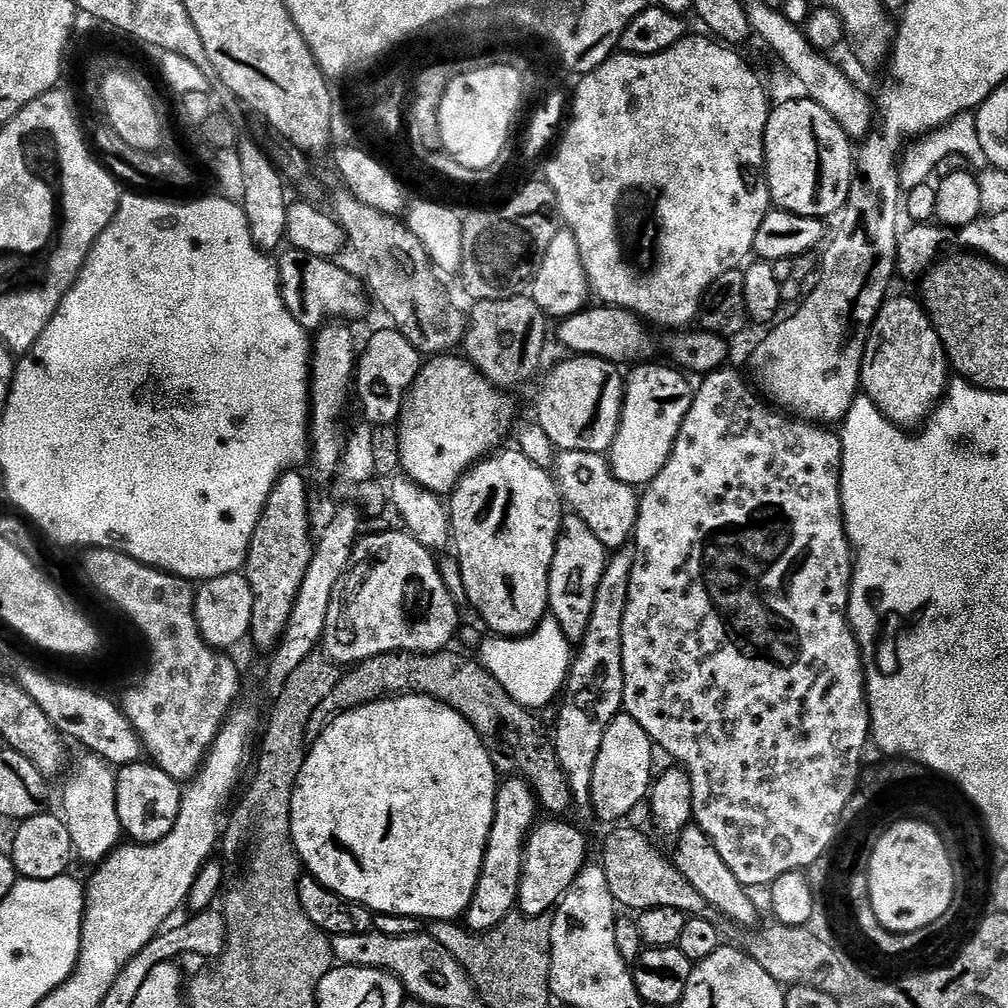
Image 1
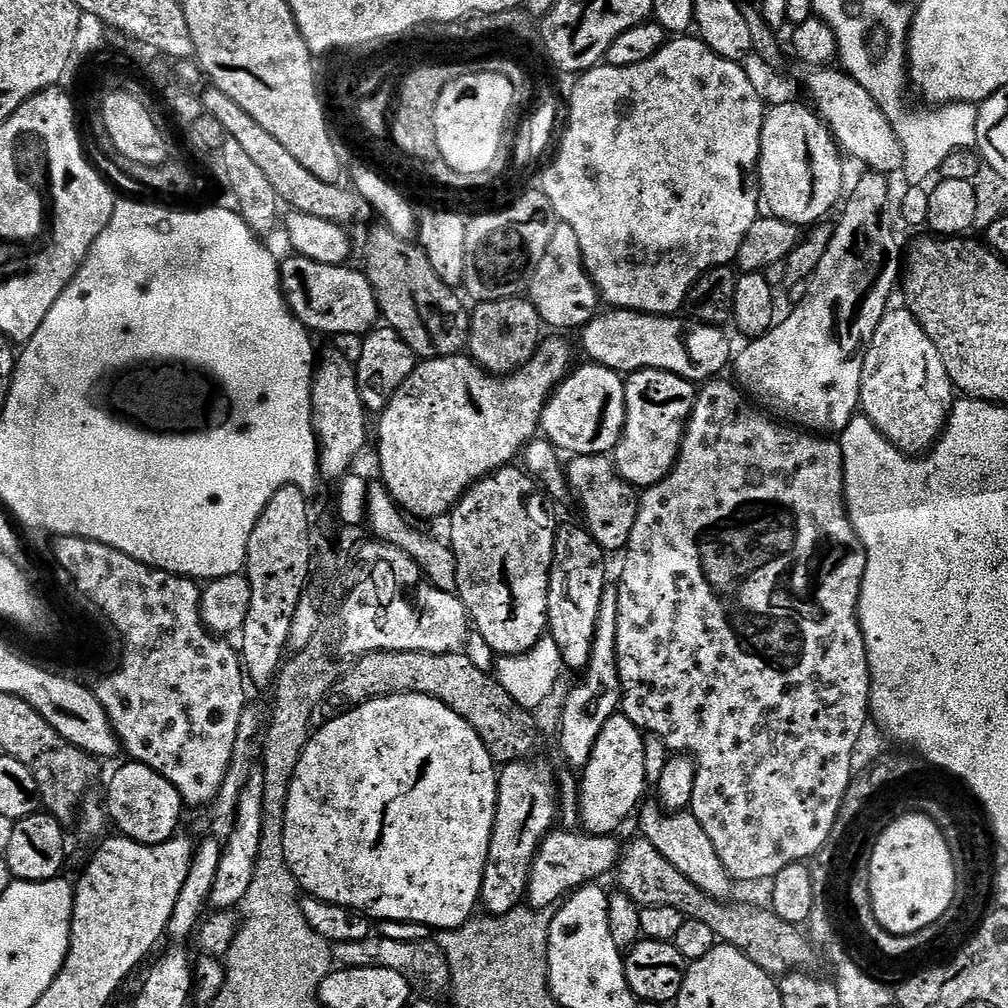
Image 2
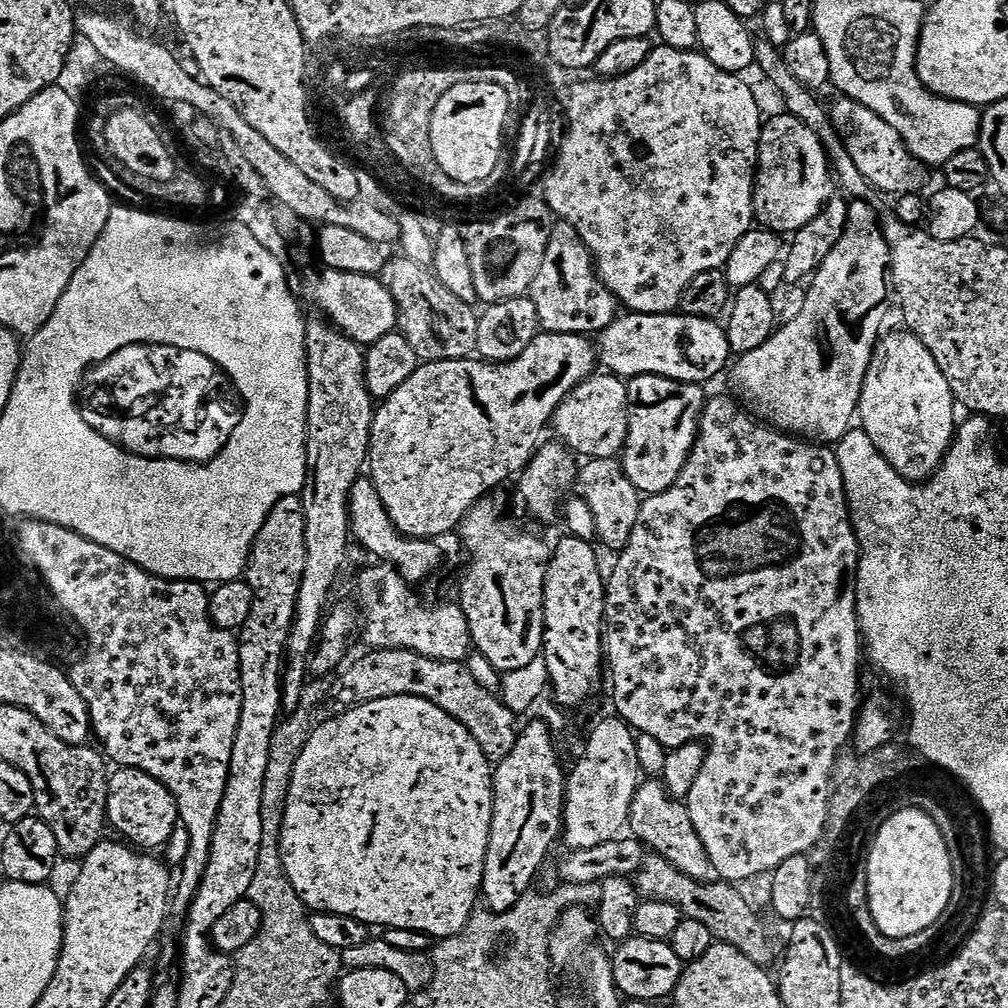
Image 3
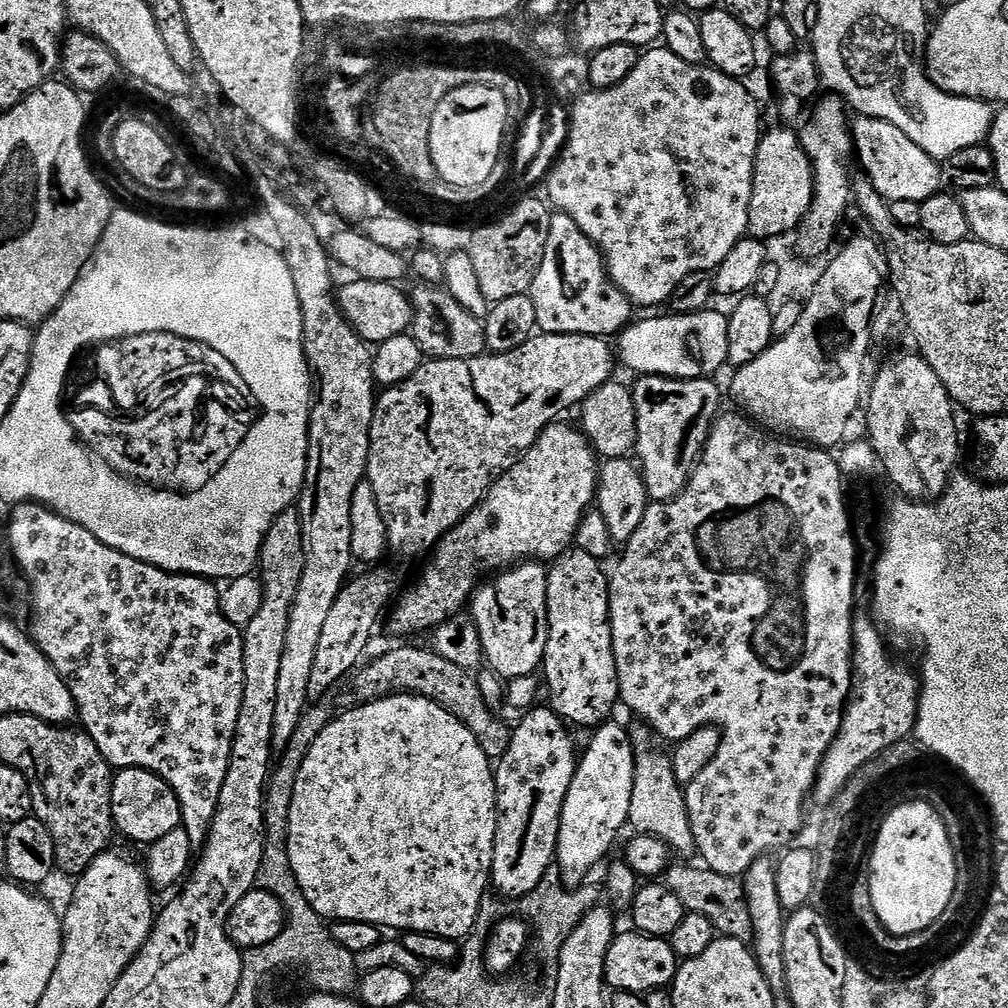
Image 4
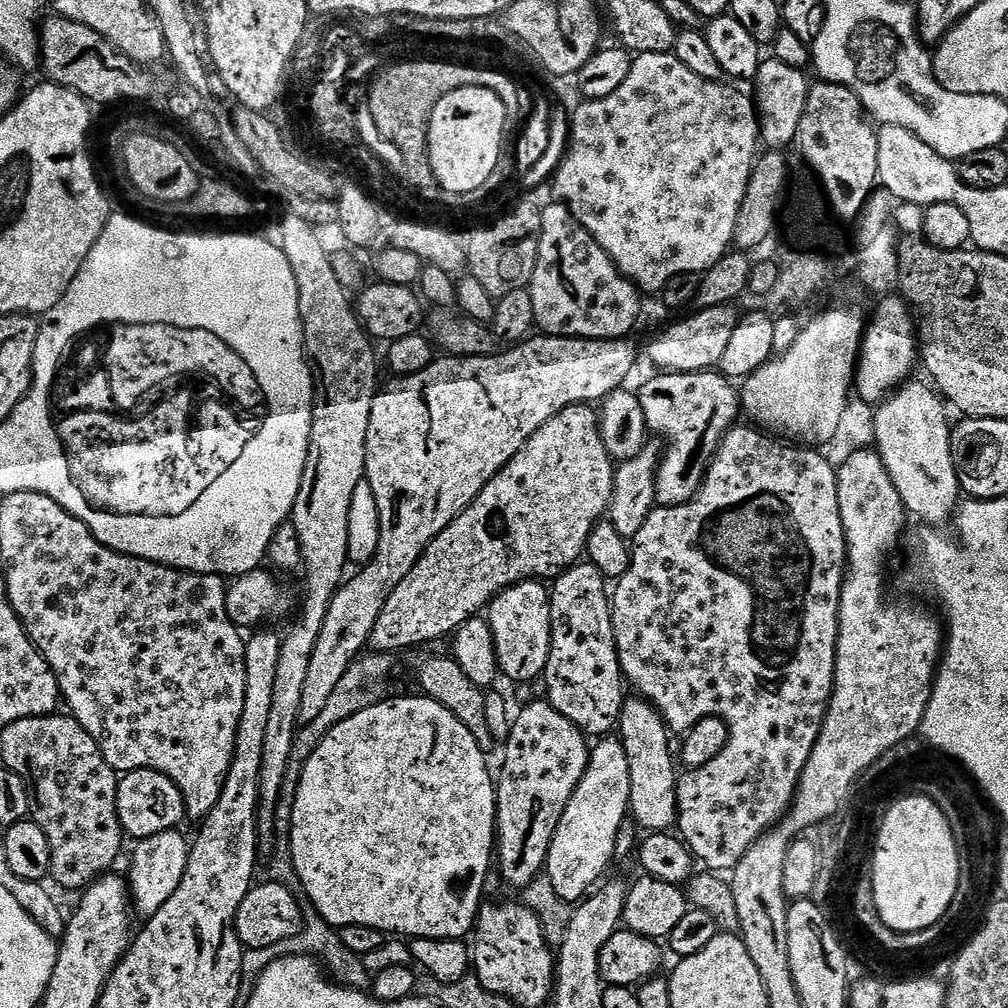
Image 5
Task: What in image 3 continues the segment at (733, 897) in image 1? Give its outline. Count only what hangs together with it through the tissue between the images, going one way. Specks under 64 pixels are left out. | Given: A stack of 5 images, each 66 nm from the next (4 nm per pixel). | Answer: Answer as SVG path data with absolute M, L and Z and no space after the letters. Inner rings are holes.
M641 779L634 794L634 802L630 806L628 824L631 835L654 850L655 855L666 858L680 872L690 874L695 880L712 882L717 879L716 870L704 849L702 838L698 836L698 830L694 830L694 822L690 822L687 803L683 799L674 798L668 792L663 779Z

